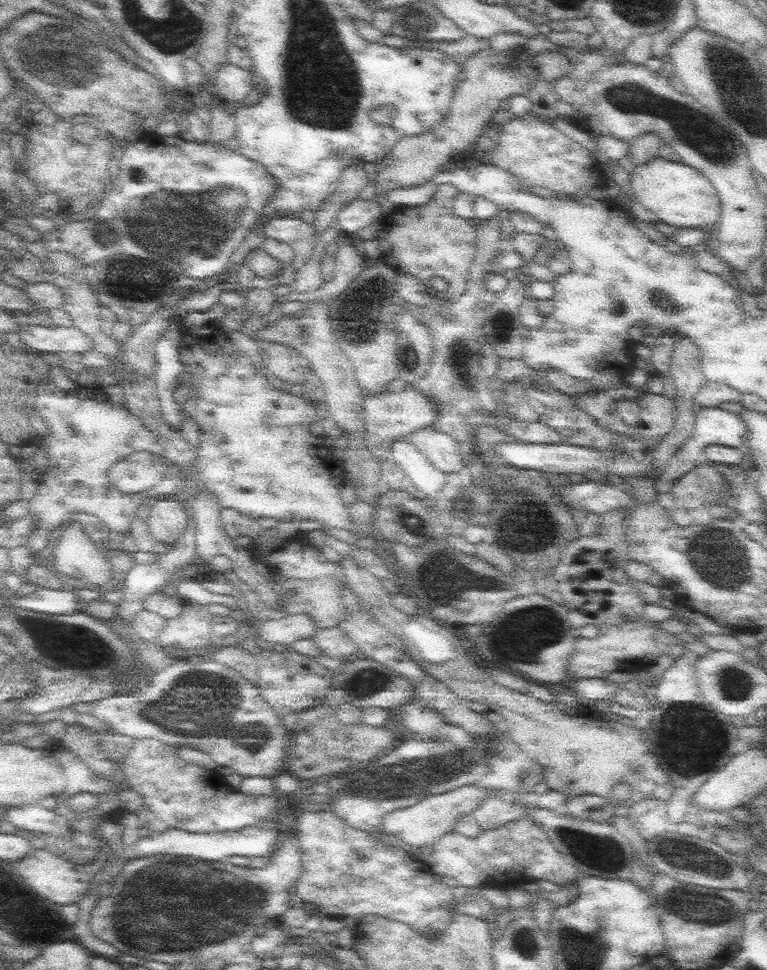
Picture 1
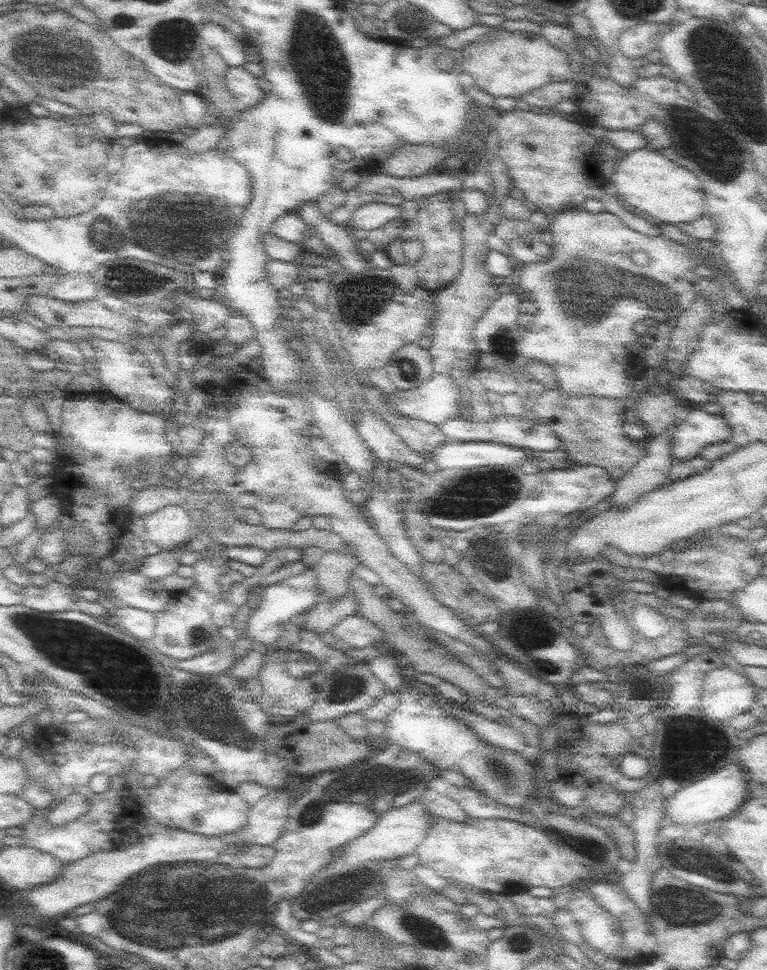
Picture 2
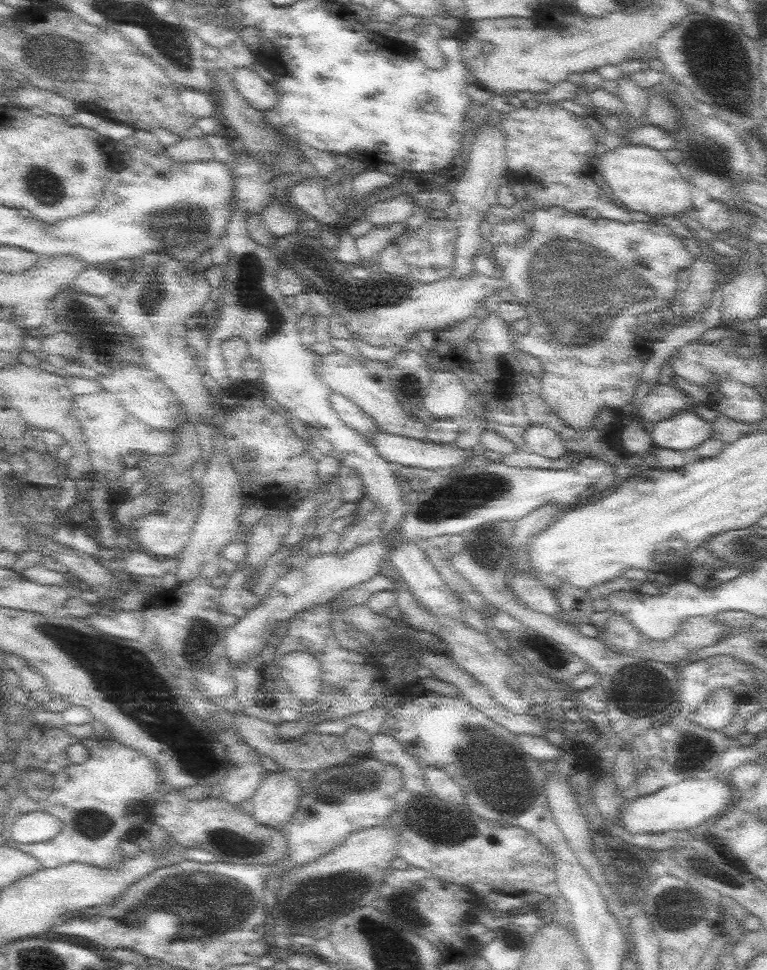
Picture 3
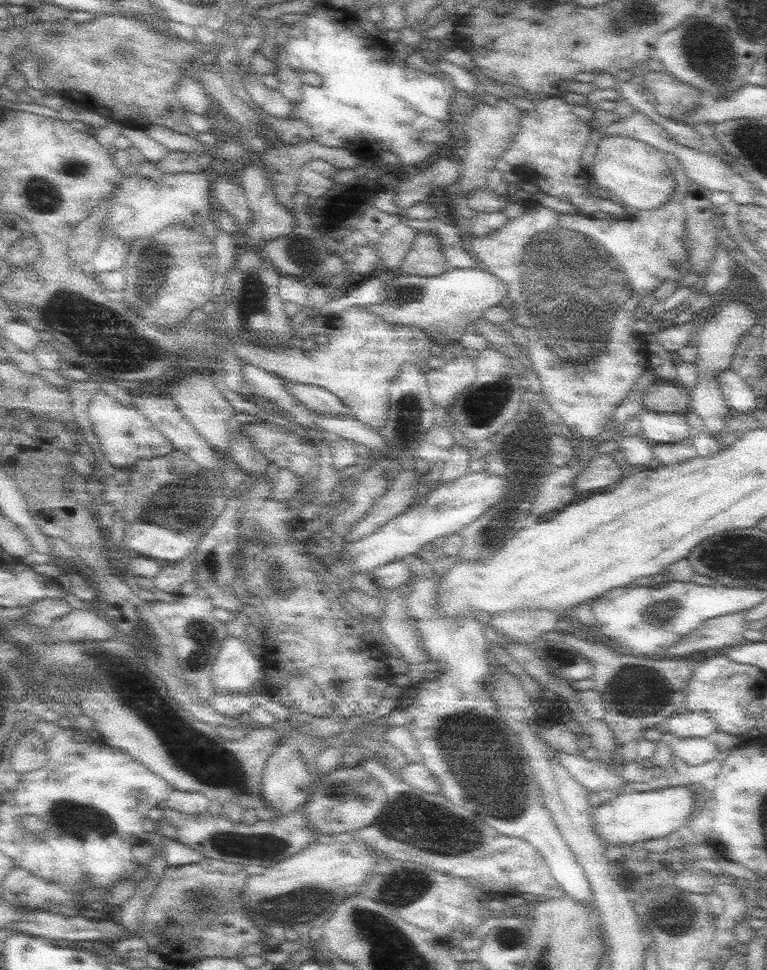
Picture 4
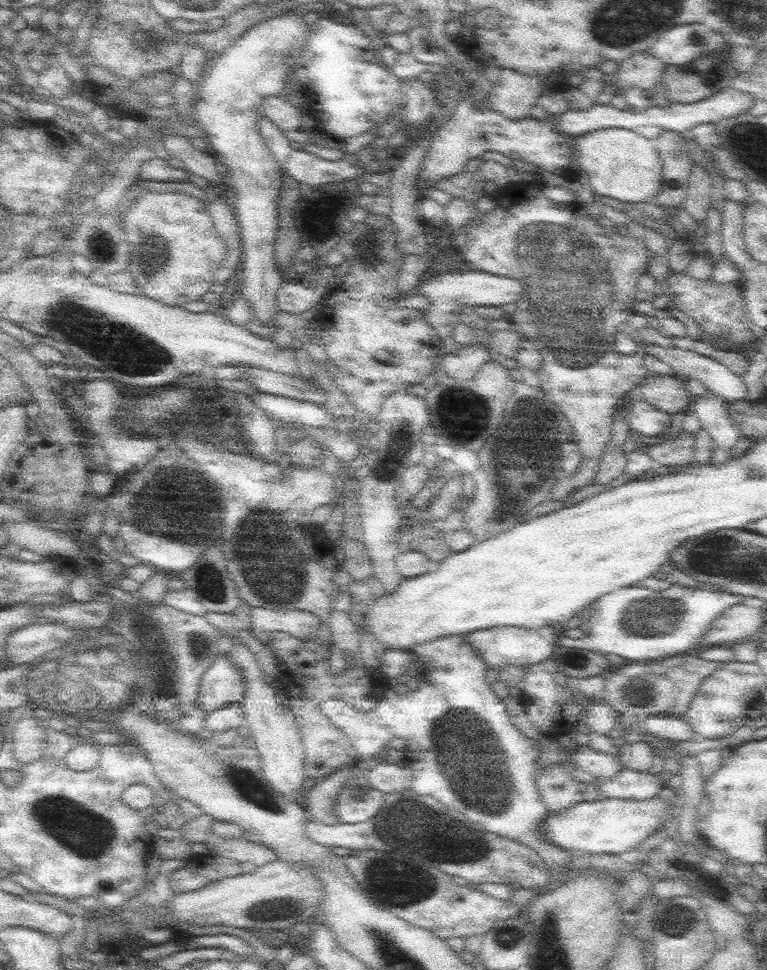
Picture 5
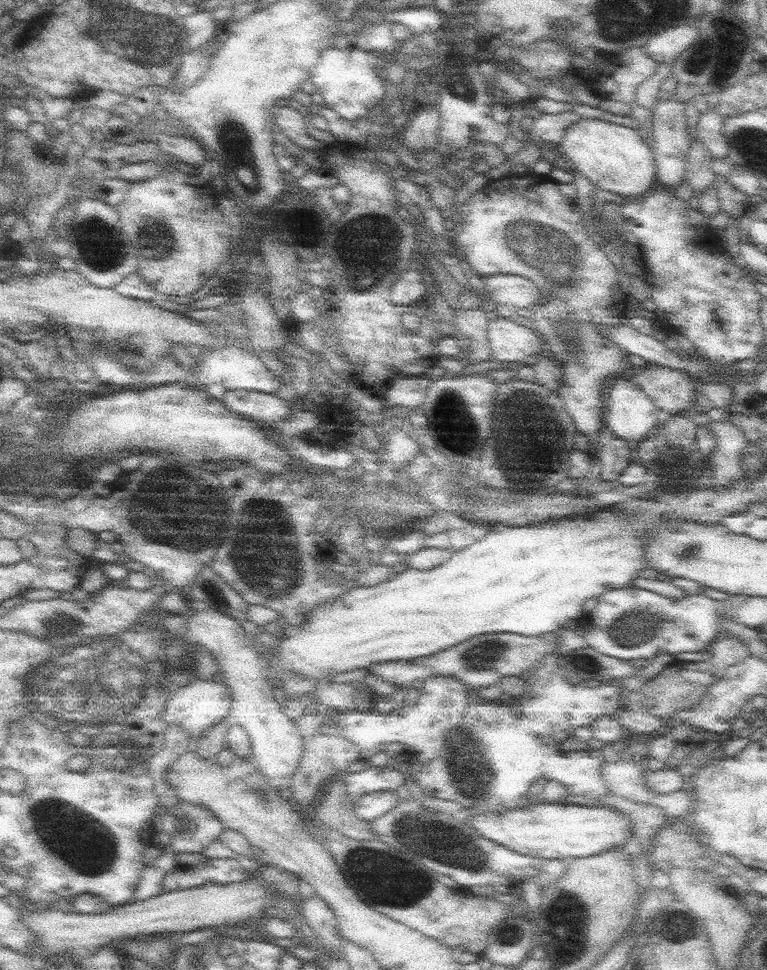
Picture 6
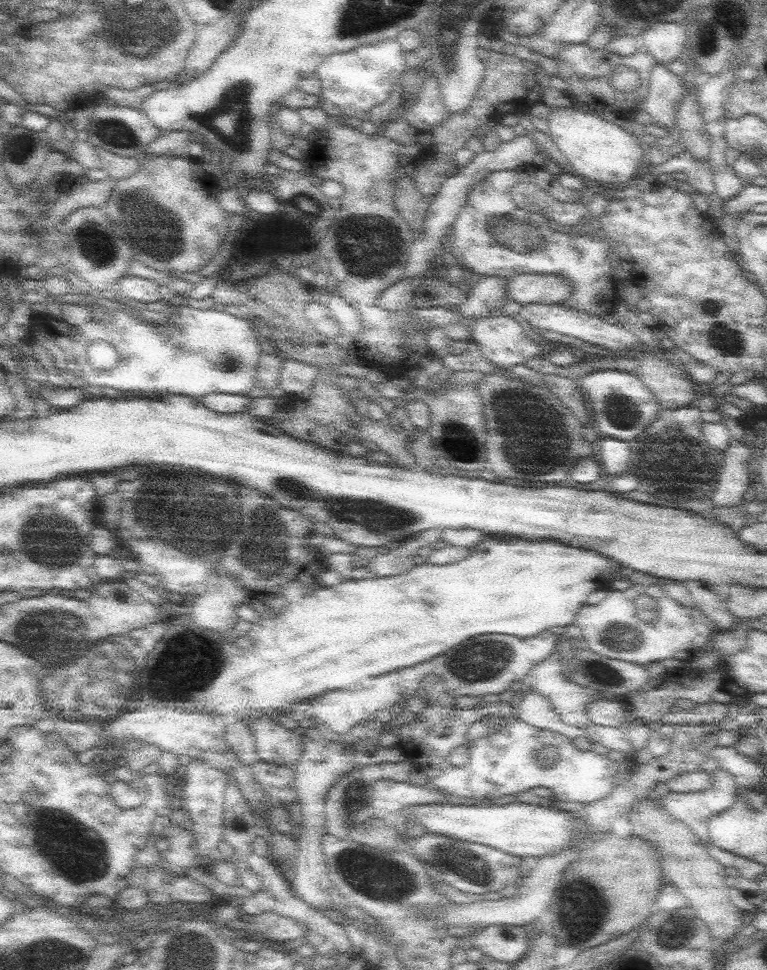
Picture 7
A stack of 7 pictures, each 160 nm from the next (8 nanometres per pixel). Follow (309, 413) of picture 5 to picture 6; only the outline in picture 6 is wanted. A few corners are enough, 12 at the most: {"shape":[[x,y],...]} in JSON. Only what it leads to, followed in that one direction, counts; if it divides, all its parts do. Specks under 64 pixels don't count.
{"shape":[[228,390],[232,412],[272,424],[285,422],[292,407],[274,393]]}

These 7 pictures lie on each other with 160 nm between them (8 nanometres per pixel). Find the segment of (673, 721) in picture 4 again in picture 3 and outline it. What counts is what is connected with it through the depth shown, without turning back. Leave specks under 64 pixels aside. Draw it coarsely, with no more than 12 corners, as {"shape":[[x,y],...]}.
{"shape":[[720,687],[693,712],[694,722],[722,731],[739,699]]}

